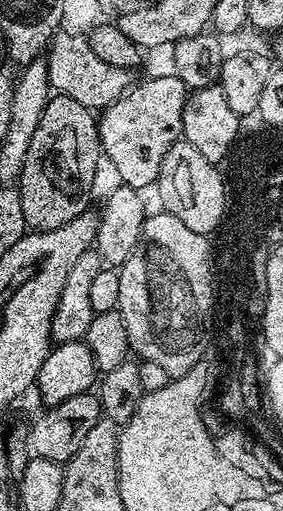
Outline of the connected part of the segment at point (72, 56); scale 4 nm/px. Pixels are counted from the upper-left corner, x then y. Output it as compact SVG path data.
M58 31L47 48L49 86L56 95L75 98L75 102L90 110L104 110L125 95L131 87L130 69L107 66L99 54L89 48L84 35Z

